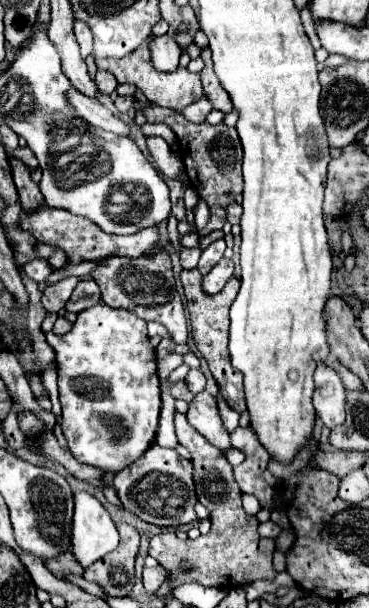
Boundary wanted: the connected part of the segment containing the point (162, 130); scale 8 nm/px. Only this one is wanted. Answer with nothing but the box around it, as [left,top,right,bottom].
[141,123,176,146]

